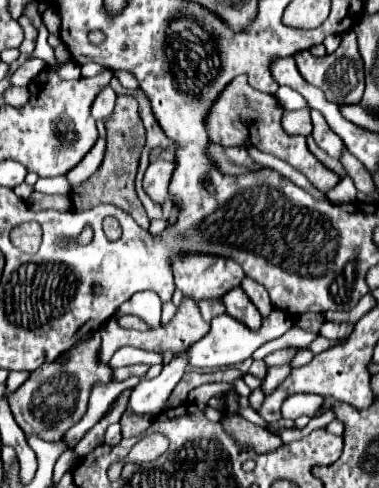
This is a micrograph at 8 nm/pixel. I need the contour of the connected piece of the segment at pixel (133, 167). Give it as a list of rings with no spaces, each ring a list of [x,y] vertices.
[[[130,94],[117,96],[114,114],[110,116],[110,120],[106,124],[106,130],[108,130],[108,136],[106,136],[108,144],[106,144],[104,162],[86,182],[78,184],[72,190],[74,210],[82,212],[82,210],[90,210],[90,208],[100,206],[100,204],[114,204],[114,206],[122,208],[124,212],[128,212],[142,228],[148,228],[150,220],[148,220],[144,206],[138,200],[138,194],[136,194],[136,188],[134,188],[140,152],[142,152],[144,142],[146,142],[146,130],[144,130],[144,124],[140,120],[138,102],[136,102],[134,96],[130,96]]]

